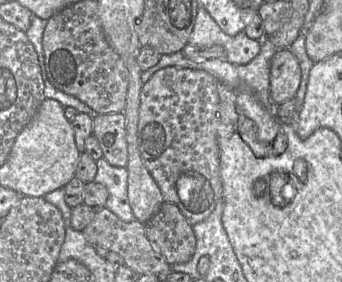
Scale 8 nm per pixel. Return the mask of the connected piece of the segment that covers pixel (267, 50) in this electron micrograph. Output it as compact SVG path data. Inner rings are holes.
M265 38L261 41L260 53L249 63L245 65L236 65L227 62L224 59L208 59L205 61L196 62L188 59L182 51L175 52L172 54L162 54L159 62L142 72L141 81L146 83L158 70L165 67L176 67L176 68L188 68L194 70L207 71L213 75L217 80L225 85L226 87L236 92L248 92L251 94L268 112L273 116L276 116L278 105L271 100L270 97L270 62L273 55L278 51L278 48L274 46L268 39Z

